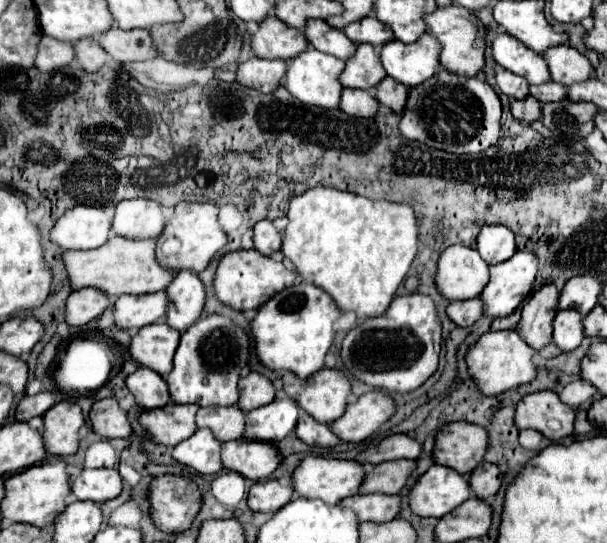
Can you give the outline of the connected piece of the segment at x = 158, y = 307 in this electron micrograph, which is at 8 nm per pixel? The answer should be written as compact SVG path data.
M155 292L151 296L119 296L115 302L115 324L121 330L139 330L155 324L167 314L167 292Z

